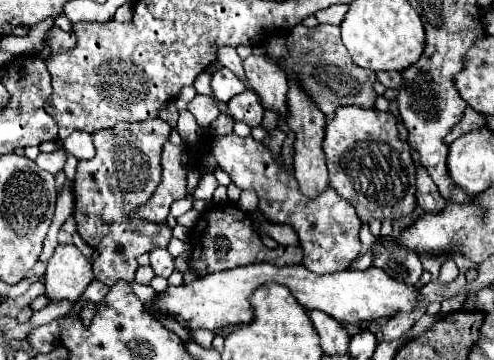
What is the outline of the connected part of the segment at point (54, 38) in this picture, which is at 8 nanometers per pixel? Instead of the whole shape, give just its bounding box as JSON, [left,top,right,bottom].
[45,26,75,54]

